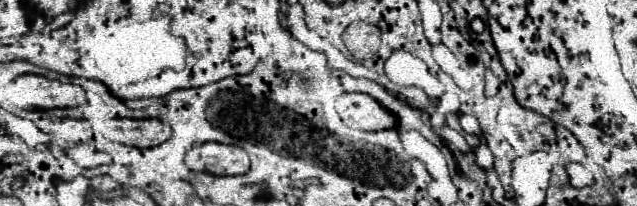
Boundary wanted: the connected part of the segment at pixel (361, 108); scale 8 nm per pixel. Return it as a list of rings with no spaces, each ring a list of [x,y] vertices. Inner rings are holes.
[[[345,93],[337,101],[337,111],[347,127],[361,131],[379,131],[397,125],[395,115],[367,93]]]

